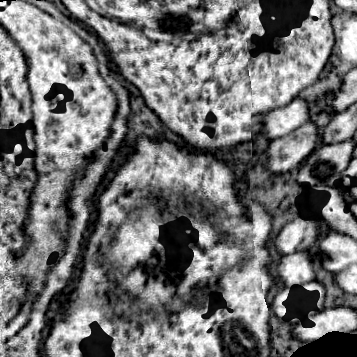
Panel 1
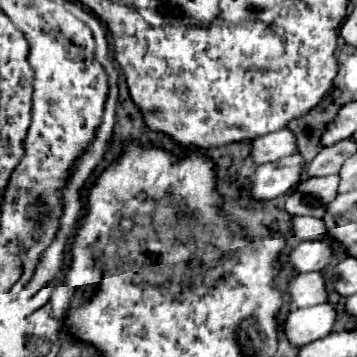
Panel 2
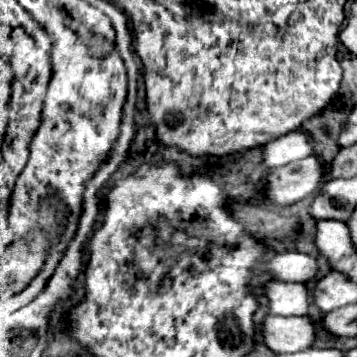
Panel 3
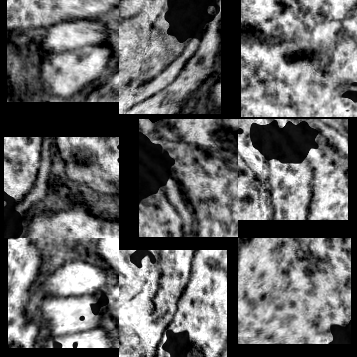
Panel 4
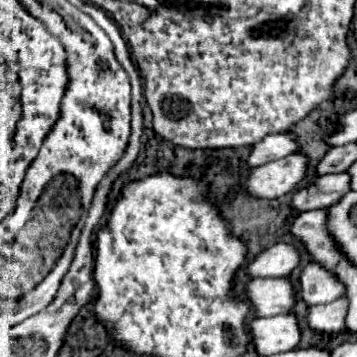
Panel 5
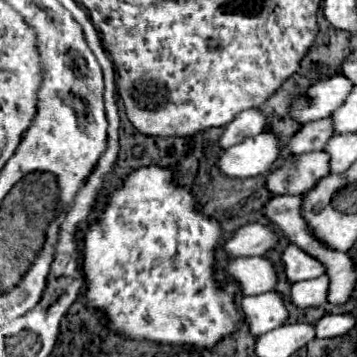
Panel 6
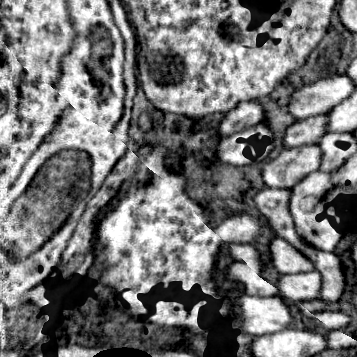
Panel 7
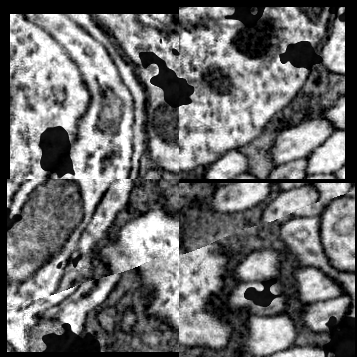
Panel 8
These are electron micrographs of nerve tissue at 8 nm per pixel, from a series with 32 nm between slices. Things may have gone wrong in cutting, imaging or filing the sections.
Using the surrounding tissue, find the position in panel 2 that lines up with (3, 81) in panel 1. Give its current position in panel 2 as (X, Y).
(2, 59)

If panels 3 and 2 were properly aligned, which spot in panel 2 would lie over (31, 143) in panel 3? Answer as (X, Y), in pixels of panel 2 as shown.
(23, 141)

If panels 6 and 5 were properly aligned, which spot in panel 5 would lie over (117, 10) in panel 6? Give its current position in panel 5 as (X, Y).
(147, 22)

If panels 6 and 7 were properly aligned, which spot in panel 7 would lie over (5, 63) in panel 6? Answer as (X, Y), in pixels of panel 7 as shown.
(27, 26)

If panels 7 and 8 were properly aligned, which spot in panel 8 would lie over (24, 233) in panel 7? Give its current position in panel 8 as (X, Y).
(17, 263)

